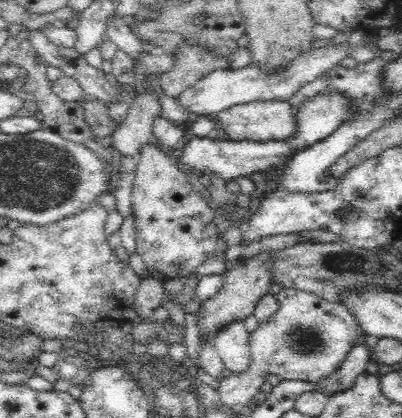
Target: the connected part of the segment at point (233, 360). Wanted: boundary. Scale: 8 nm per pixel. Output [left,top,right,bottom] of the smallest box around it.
[211,319,250,373]

